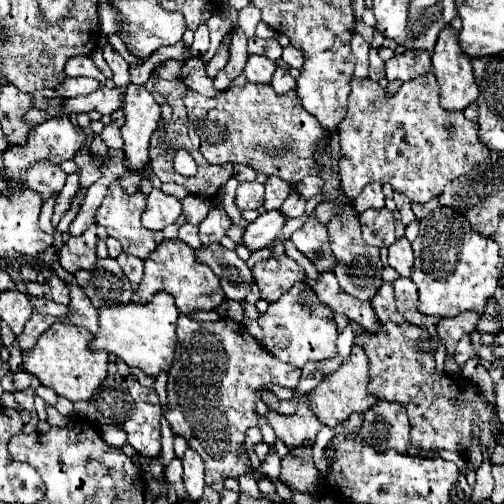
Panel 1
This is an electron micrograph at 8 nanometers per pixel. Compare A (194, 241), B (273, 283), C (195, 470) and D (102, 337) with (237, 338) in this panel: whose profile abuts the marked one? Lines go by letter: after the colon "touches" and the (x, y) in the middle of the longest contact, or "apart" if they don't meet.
A: apart
B: apart
C: touches (203, 463)
D: touches (178, 343)

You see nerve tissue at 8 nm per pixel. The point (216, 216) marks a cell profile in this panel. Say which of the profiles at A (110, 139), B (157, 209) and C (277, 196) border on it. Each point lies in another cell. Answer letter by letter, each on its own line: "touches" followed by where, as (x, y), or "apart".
A: apart
B: apart
C: apart

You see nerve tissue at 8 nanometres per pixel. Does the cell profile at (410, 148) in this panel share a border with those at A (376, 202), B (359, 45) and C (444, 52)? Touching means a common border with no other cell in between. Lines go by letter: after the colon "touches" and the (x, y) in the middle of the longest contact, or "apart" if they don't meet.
A: touches (364, 188)
B: touches (359, 77)
C: touches (440, 95)

